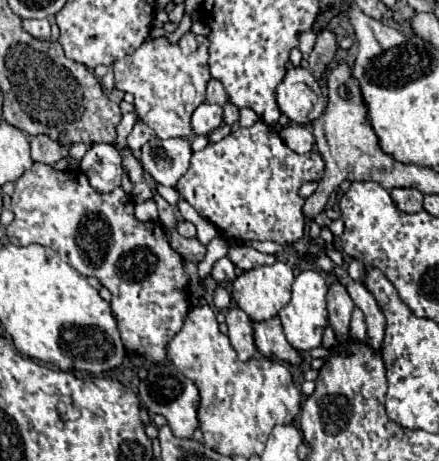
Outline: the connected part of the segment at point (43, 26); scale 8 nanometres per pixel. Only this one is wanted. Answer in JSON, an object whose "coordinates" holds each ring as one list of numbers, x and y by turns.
{"coordinates":[[44,18,44,20,22,20,22,26,28,34,32,34,34,38,40,38,40,40,50,40,50,22]]}

